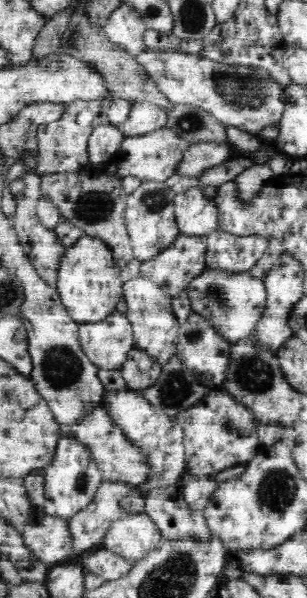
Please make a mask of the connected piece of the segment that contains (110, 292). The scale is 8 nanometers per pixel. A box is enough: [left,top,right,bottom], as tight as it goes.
[57,236,123,326]

